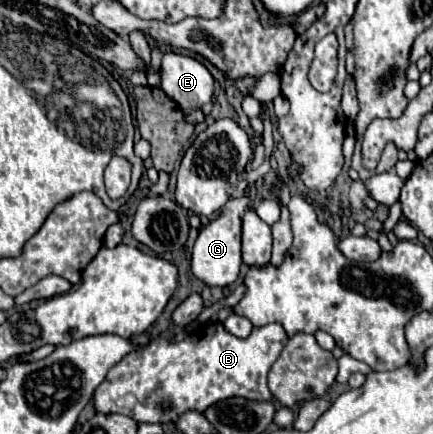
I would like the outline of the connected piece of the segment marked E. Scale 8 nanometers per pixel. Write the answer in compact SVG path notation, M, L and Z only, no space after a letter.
M163 54L161 88L173 98L181 110L201 108L213 98L213 76L195 58L183 54Z

